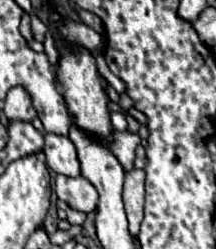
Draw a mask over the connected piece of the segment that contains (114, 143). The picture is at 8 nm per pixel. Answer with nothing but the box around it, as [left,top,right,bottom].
[107,131,139,171]

